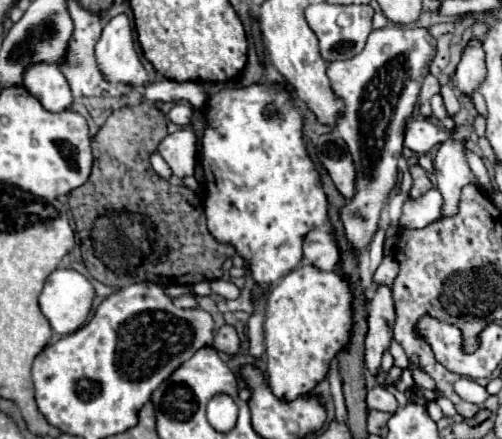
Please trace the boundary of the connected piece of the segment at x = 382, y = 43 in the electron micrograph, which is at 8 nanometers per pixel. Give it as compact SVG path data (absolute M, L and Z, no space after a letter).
M388 26L382 30L372 30L362 54L354 56L352 60L328 64L328 78L330 78L332 90L344 102L344 112L338 116L334 130L348 144L348 150L350 150L350 154L354 158L354 166L356 166L356 196L342 208L340 216L344 222L346 238L360 252L364 252L368 242L372 240L372 234L378 228L382 204L388 200L390 190L396 186L396 180L398 180L396 162L398 162L402 148L404 148L406 124L410 122L410 116L412 116L414 106L418 102L422 80L430 72L434 52L436 52L436 44L426 28Z

